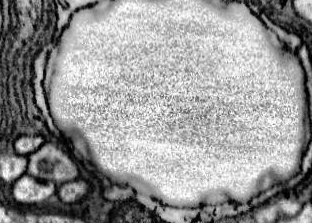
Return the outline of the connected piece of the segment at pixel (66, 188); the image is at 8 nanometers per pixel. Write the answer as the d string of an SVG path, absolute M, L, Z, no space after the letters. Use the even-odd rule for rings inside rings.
M79 178L79 180L73 180L73 182L67 182L67 184L59 186L57 194L59 194L61 202L65 202L65 204L75 204L75 202L79 202L79 200L83 200L83 198L87 196L89 188L91 188L89 182Z

